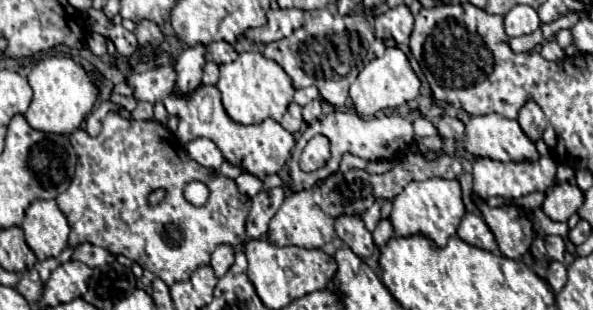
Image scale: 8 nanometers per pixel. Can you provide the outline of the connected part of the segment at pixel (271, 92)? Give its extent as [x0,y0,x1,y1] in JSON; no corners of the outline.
[216,51,296,125]

